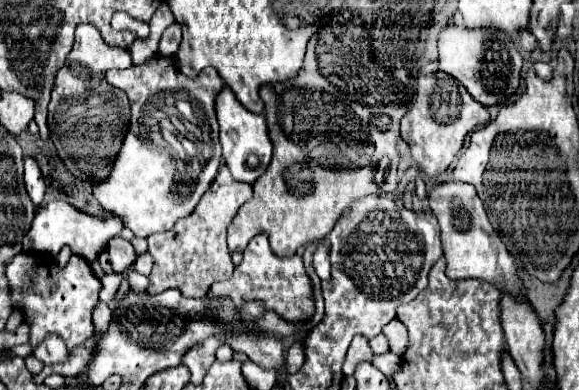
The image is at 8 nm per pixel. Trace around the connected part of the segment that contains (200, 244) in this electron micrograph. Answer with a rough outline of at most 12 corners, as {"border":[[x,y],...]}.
{"border":[[221,167],[189,217],[147,239],[147,291],[205,297],[235,265],[227,227],[251,197]]}

